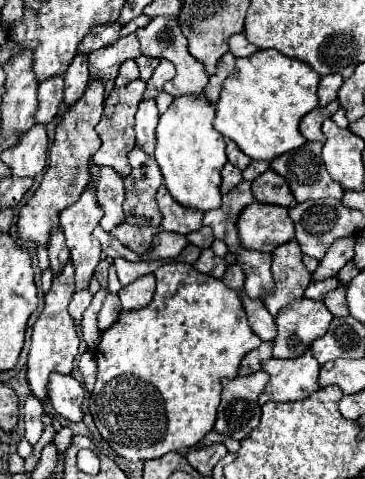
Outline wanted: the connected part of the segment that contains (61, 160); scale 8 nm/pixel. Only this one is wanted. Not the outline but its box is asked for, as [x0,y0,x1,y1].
[18,82,104,246]

